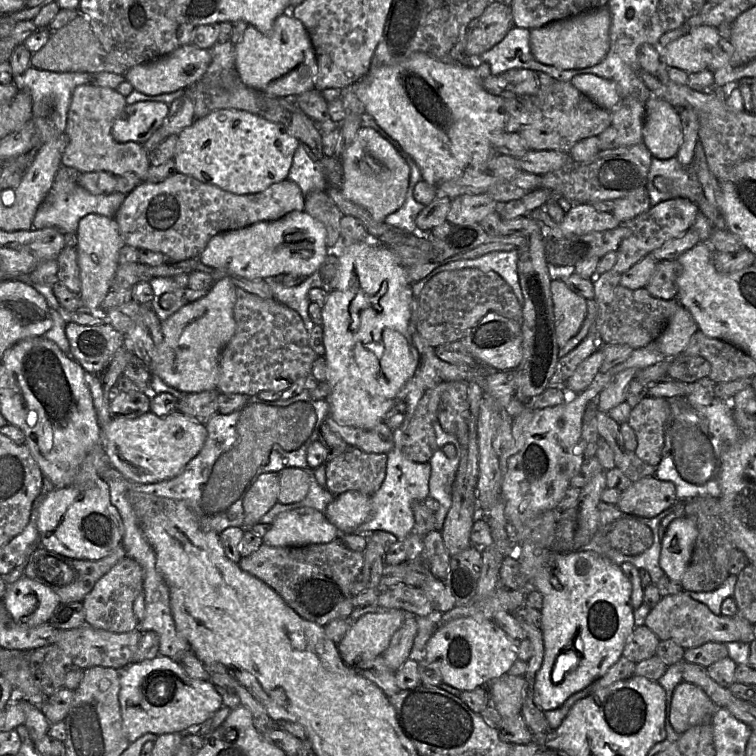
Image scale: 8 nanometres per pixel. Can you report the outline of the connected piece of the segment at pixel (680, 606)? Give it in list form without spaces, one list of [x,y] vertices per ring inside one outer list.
[[[687,592],[667,595],[650,609],[645,624],[658,639],[673,640],[684,649],[699,647],[709,642],[729,643],[738,641],[734,617],[715,615],[703,603],[691,598]]]

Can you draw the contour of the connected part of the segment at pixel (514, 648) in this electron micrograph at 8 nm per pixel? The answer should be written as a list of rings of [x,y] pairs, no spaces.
[[[484,616],[462,617],[441,625],[426,644],[425,659],[438,663],[444,684],[460,691],[485,687],[507,674],[518,659],[518,643],[510,638],[492,618]]]

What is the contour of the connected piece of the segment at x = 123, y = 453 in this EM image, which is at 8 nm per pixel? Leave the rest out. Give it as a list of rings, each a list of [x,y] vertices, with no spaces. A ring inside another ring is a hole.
[[[149,410],[135,417],[113,417],[101,429],[101,441],[109,464],[135,484],[153,484],[175,477],[198,454],[206,437],[204,423],[178,410],[165,416],[157,416]]]

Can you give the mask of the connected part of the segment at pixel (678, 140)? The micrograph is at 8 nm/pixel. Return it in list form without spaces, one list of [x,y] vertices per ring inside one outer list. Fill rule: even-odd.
[[[651,97],[646,101],[643,143],[653,157],[675,157],[683,141],[678,110],[669,102]]]

